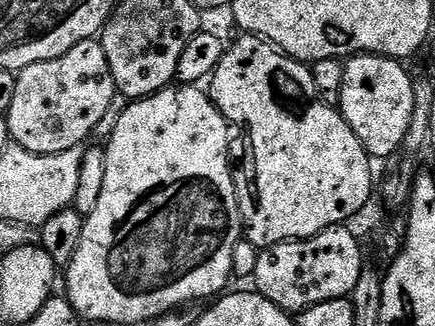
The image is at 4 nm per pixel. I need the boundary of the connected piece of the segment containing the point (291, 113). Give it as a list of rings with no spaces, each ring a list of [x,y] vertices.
[[[248,33],[240,36],[234,47],[226,50],[224,57],[213,71],[207,83],[207,94],[214,105],[220,109],[221,116],[229,122],[230,128],[241,130],[241,160],[236,160],[233,167],[233,184],[237,190],[237,204],[241,210],[241,225],[244,238],[254,243],[258,249],[264,249],[280,243],[292,243],[295,239],[310,239],[329,227],[344,225],[349,218],[369,203],[375,193],[375,178],[371,175],[368,161],[370,155],[365,152],[365,146],[355,137],[351,125],[343,118],[336,106],[325,103],[317,96],[312,70],[298,59],[291,59],[288,55],[277,50],[271,43],[259,39]]]

